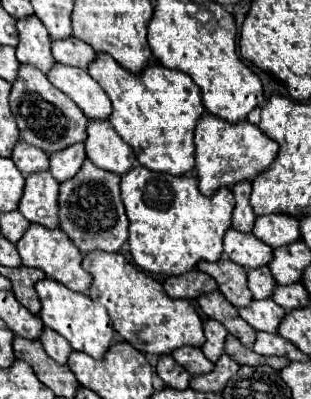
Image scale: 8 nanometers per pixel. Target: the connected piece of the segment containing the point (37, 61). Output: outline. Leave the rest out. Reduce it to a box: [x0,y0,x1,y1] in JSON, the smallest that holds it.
[16,17,56,73]

